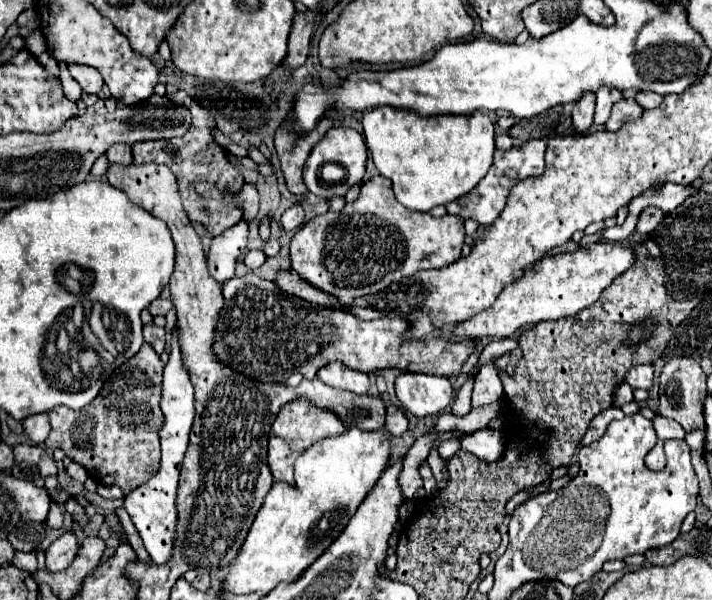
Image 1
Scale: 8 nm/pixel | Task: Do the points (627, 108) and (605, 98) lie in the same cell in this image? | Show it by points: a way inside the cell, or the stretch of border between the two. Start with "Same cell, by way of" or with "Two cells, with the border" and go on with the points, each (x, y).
Two cells, with the border (602, 128), (605, 125), (605, 122), (610, 118), (613, 106), (618, 101), (625, 99)

